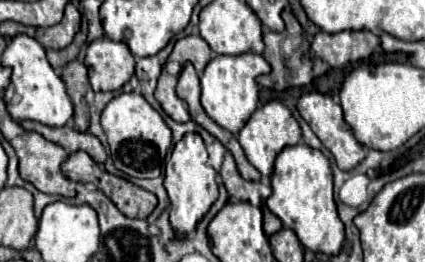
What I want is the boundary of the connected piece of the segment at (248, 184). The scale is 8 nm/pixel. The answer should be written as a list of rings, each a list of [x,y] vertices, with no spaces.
[[[226,152],[226,156],[224,156],[220,176],[222,176],[222,182],[228,190],[228,194],[230,194],[231,202],[245,201],[261,207],[272,193],[271,186],[266,183],[244,180],[240,176],[230,152]]]

